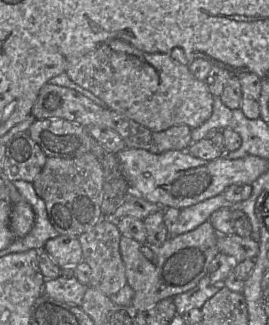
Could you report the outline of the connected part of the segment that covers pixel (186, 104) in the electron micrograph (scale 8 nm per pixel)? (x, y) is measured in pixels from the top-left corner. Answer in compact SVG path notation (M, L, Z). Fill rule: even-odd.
M108 43L70 62L65 73L68 77L103 100L107 107L136 121L150 130L161 131L171 126L186 124L199 127L212 114L213 95L204 81L198 80L189 70L189 62L182 48L173 48L170 54L115 51Z

